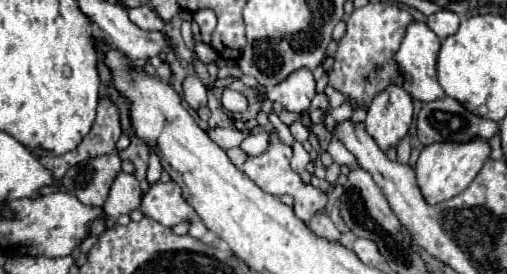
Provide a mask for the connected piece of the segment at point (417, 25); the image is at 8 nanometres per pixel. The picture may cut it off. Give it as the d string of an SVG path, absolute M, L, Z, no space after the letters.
M414 21L406 27L406 33L404 33L404 39L402 39L402 45L396 53L396 63L398 63L398 71L404 79L404 89L418 101L434 101L434 99L442 99L446 93L444 89L440 87L438 79L436 79L436 57L438 57L438 51L440 51L440 39L428 29L426 23L420 23L420 21Z

